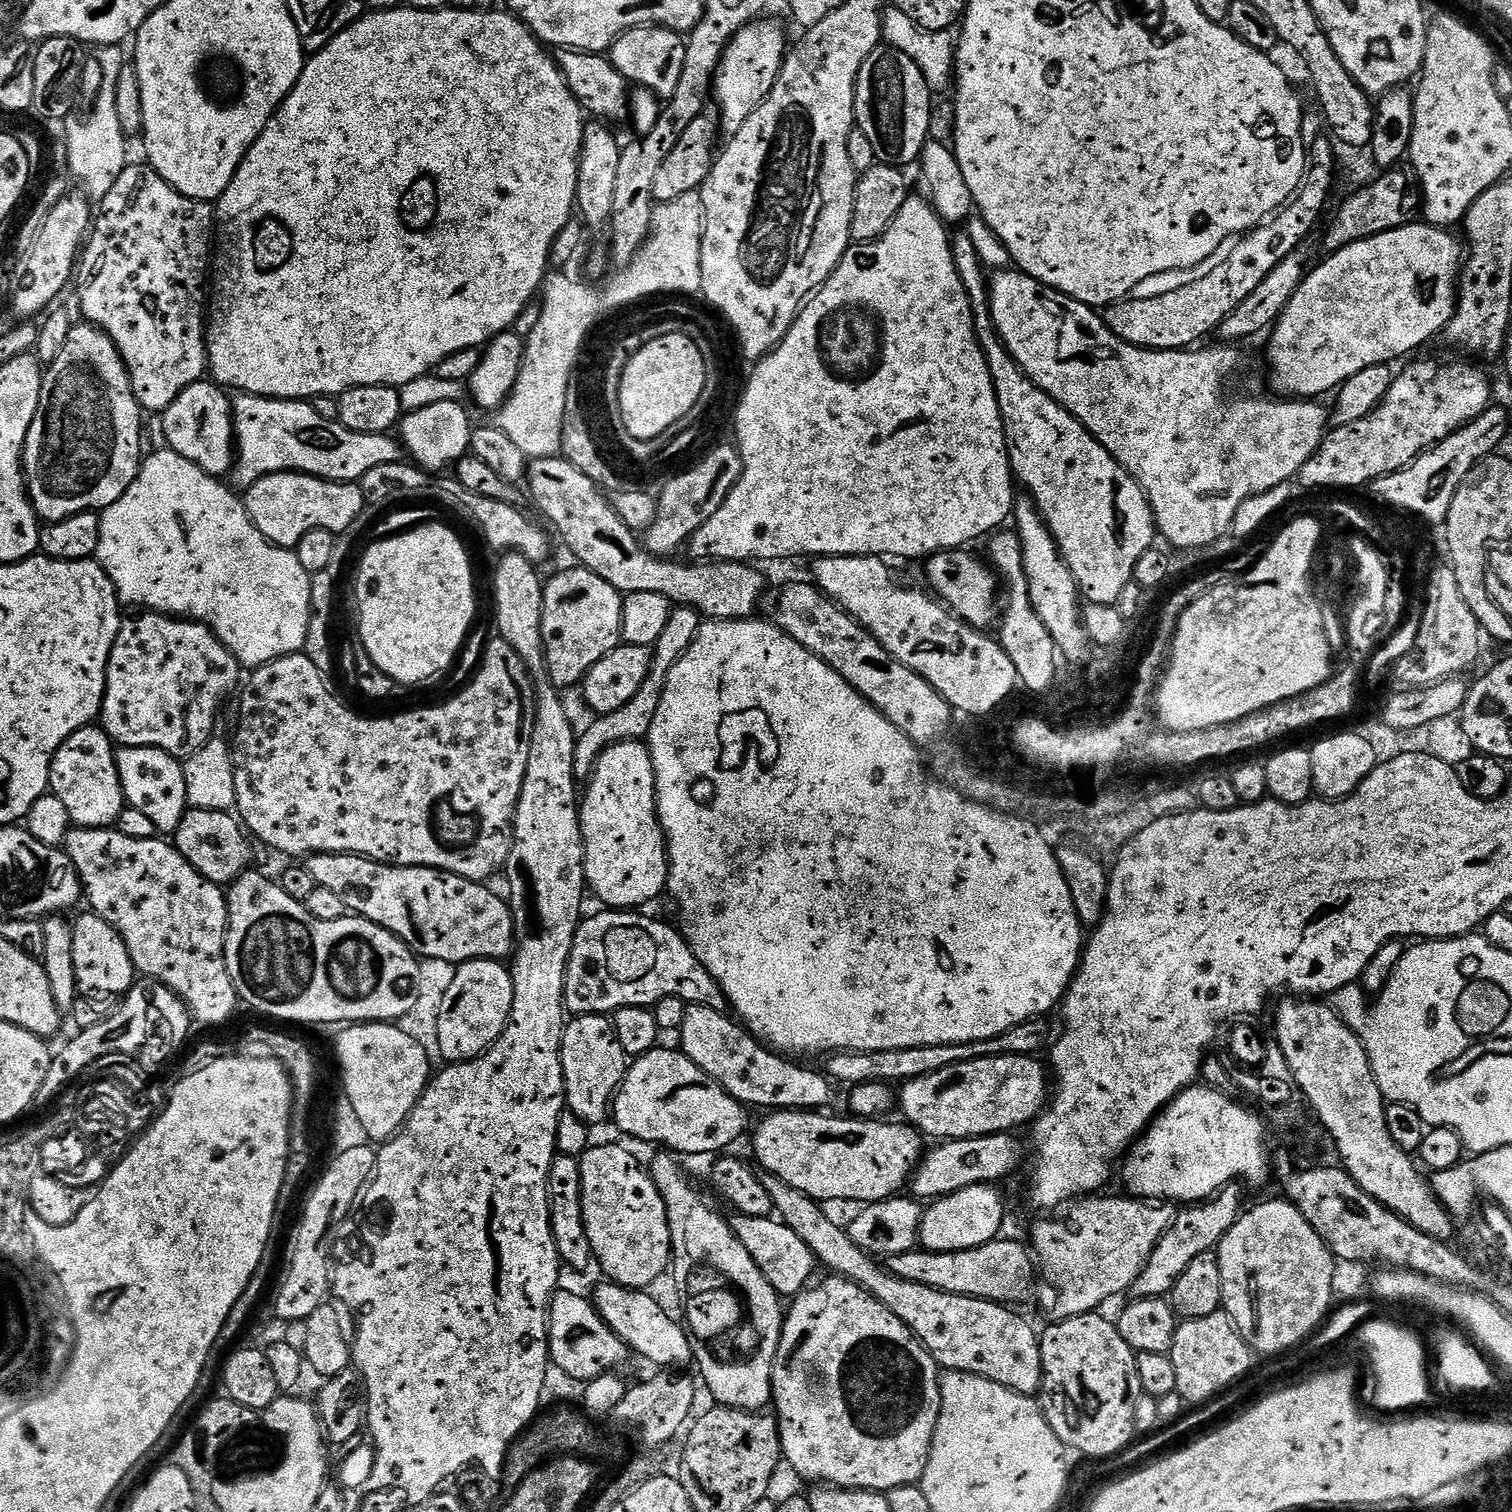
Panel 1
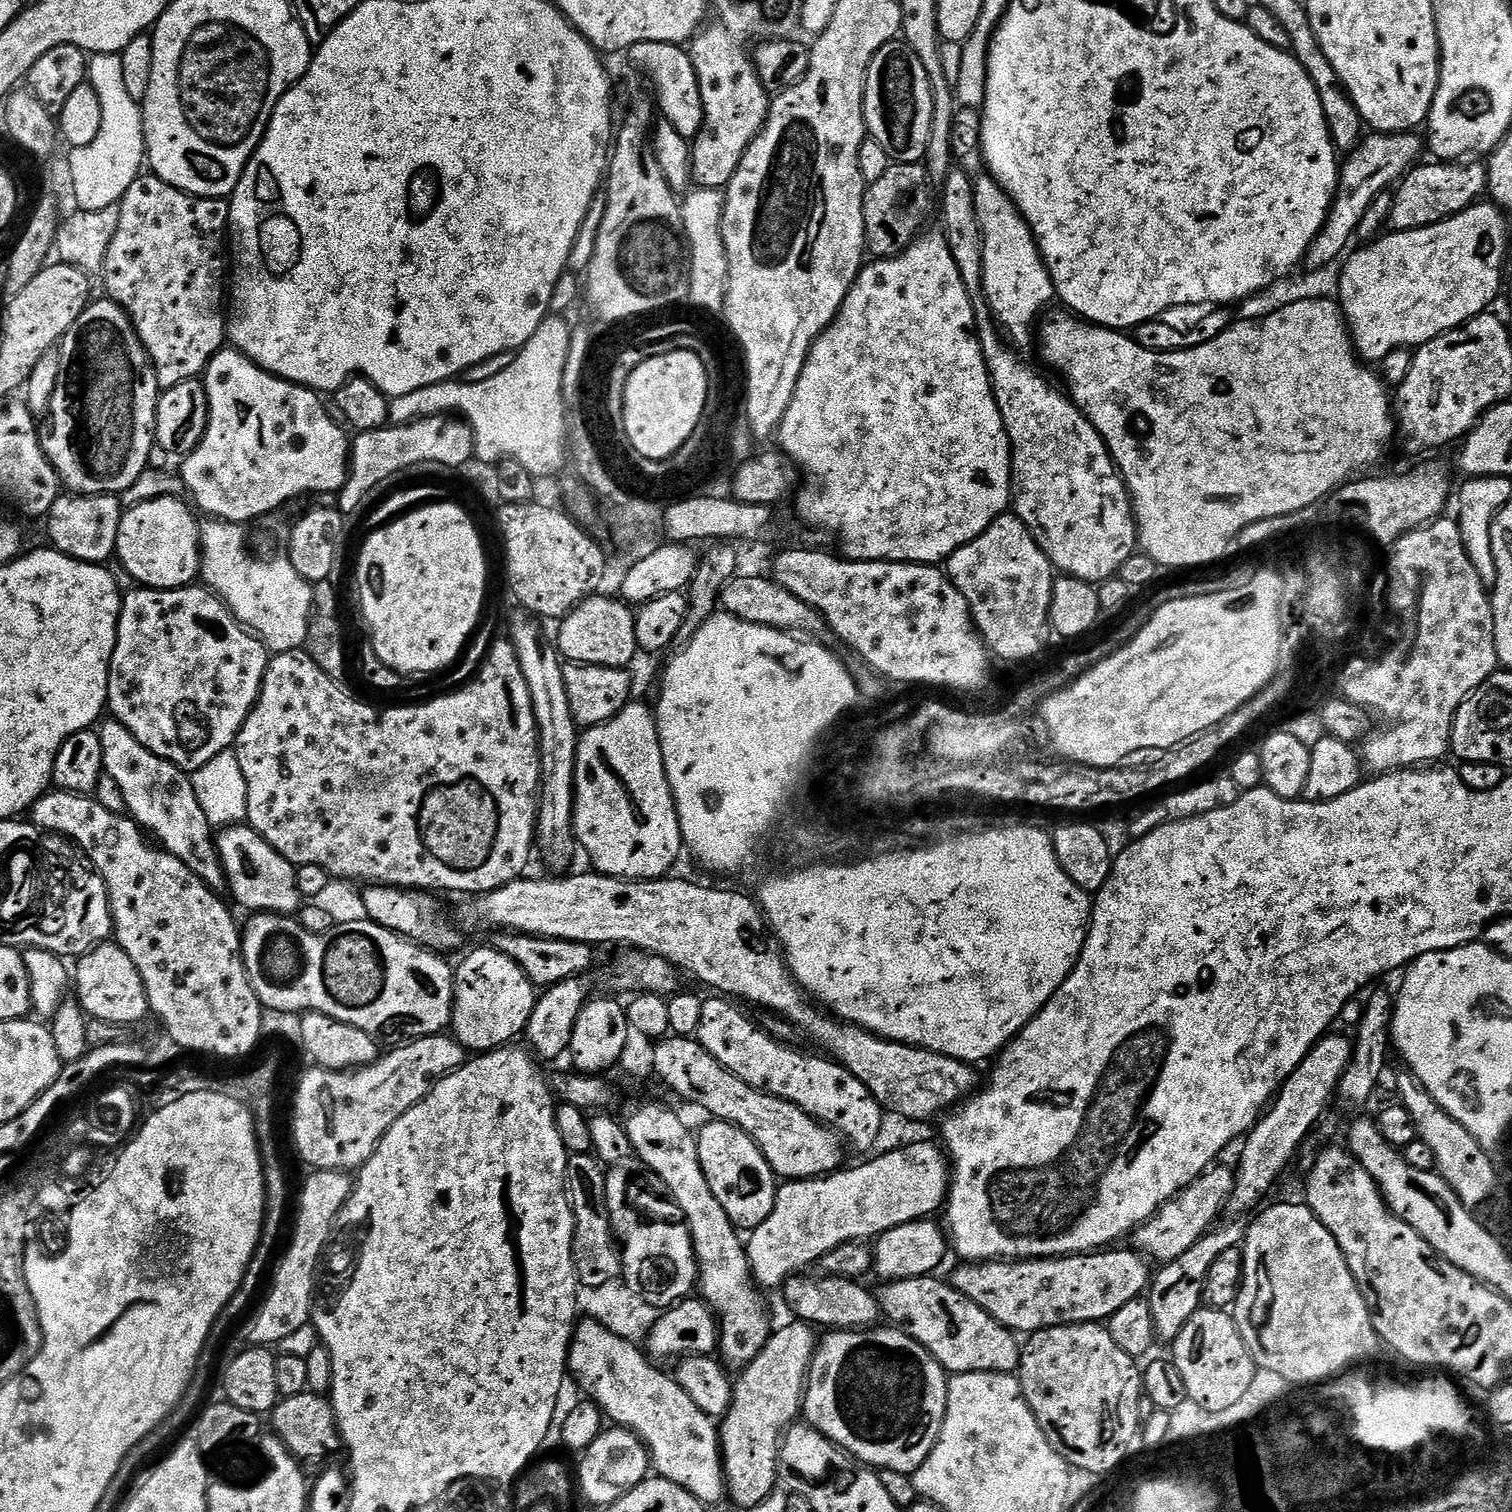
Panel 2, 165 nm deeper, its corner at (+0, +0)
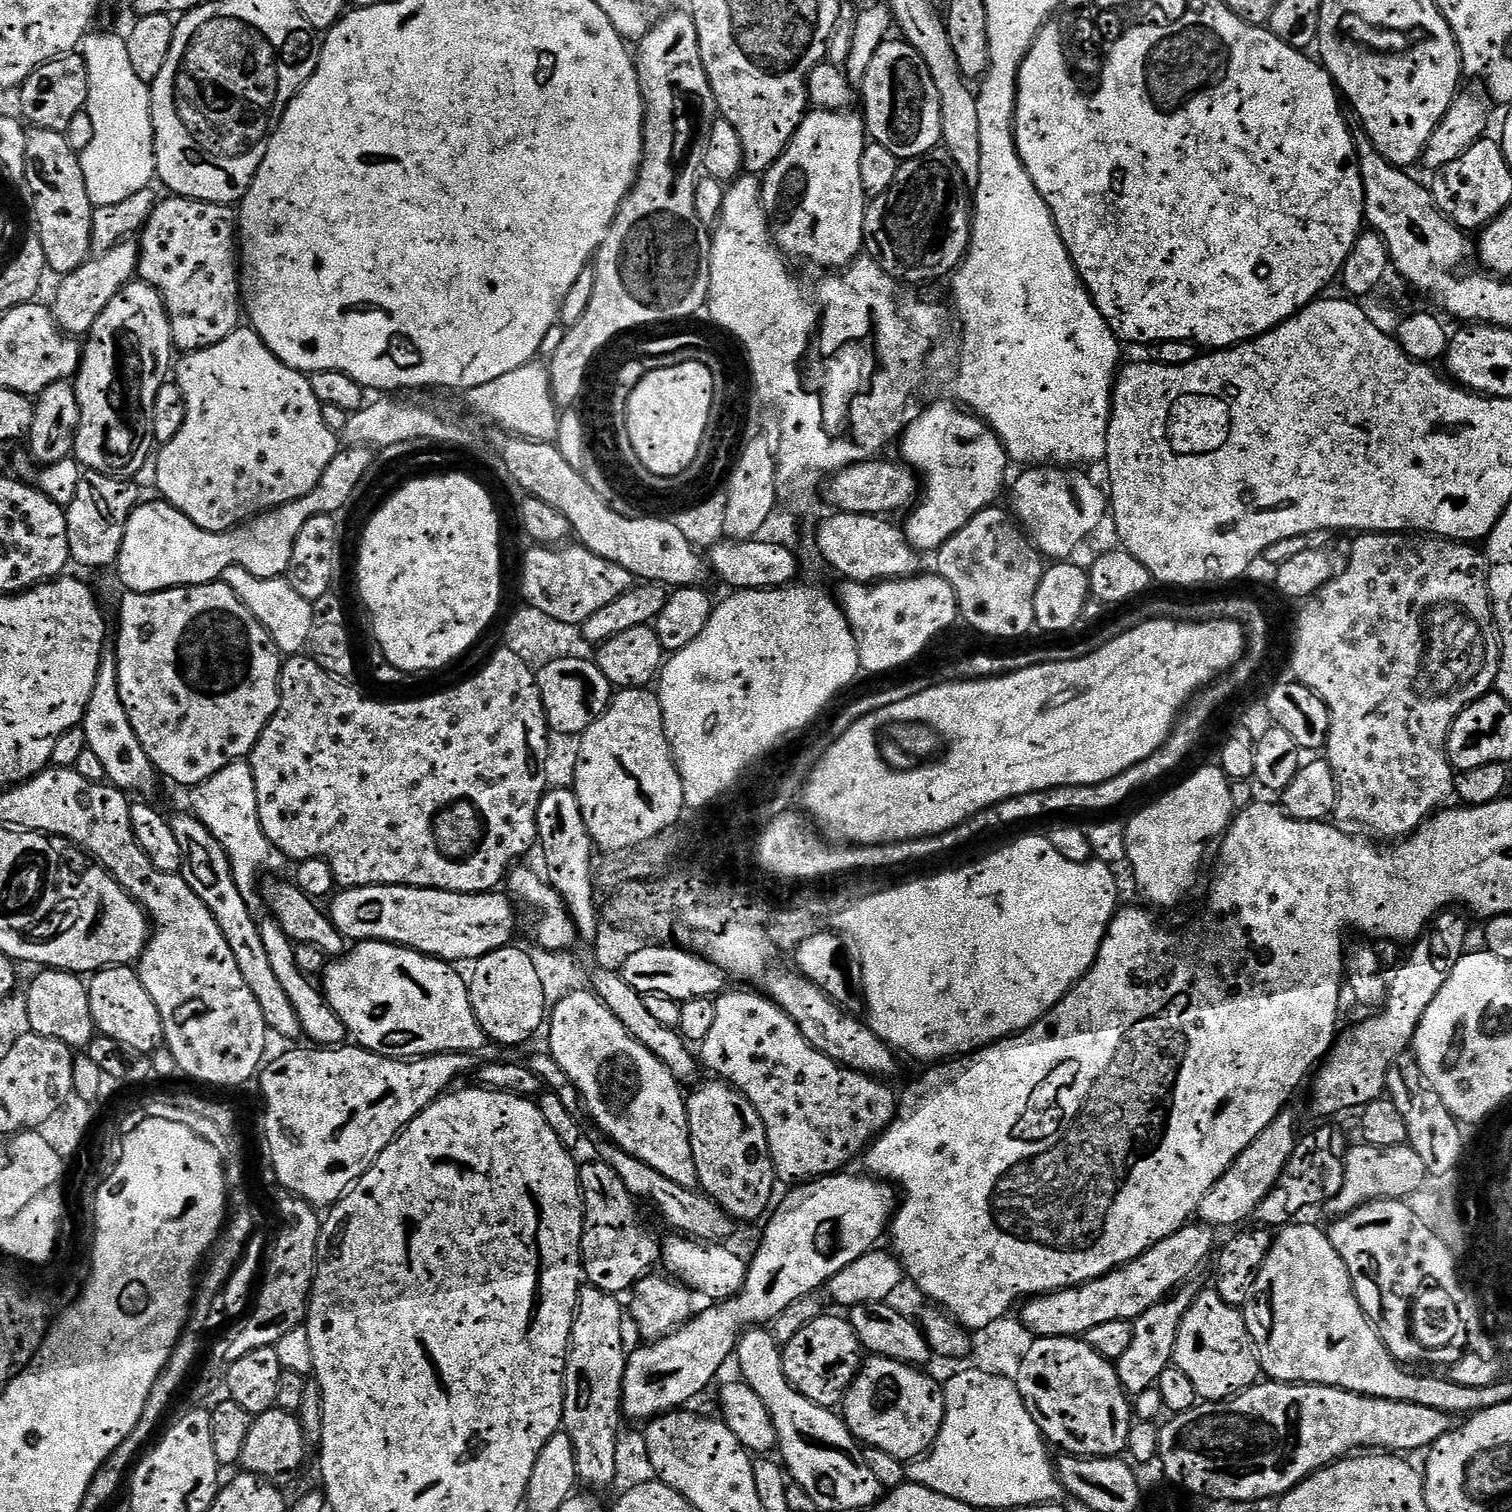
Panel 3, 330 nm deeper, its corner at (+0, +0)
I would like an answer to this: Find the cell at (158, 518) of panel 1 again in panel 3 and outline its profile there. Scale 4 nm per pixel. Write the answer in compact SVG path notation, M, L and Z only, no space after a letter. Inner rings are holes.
M241 568L226 570L223 579L230 586L230 590L238 594L238 598L250 610L250 614L254 614L254 618L262 622L262 626L272 635L285 657L303 653L307 649L313 601L302 598L302 594L298 594L298 590L294 590L287 579L260 580Z

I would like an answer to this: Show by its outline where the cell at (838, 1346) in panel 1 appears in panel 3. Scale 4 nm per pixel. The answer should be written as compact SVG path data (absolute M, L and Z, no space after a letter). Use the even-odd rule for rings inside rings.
M869 1355L861 1363L852 1387L844 1395L842 1415L844 1424L861 1445L886 1450L886 1454L894 1454L894 1458L911 1462L925 1455L938 1438L944 1421L944 1390L939 1379L936 1381L934 1377L927 1376L919 1367Z

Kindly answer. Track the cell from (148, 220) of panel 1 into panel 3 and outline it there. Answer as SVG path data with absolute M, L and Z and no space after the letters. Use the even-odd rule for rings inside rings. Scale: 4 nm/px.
M165 195L139 233L138 247L139 279L157 288L164 299L172 326L172 342L179 351L181 348L181 353L214 346L241 327L238 212L235 207Z

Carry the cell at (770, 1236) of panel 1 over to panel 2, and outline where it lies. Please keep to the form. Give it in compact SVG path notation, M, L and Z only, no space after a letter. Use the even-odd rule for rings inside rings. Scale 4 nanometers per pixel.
M813 1274L789 1276L784 1283L782 1295L792 1307L797 1321L824 1330L863 1330L879 1325L882 1320L880 1301L877 1293L863 1288L860 1280L847 1280L841 1276L822 1276Z

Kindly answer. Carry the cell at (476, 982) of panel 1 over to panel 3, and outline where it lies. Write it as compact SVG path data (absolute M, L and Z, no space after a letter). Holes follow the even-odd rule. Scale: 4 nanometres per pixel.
M517 946L499 948L482 959L475 961L476 968L468 980L468 997L474 1010L474 1018L478 1018L478 1026L484 1031L489 1041L497 1040L500 1044L524 1044L536 1031L546 1024L546 1013L549 1011L544 997L544 978L541 969L532 961L528 952L523 952Z

